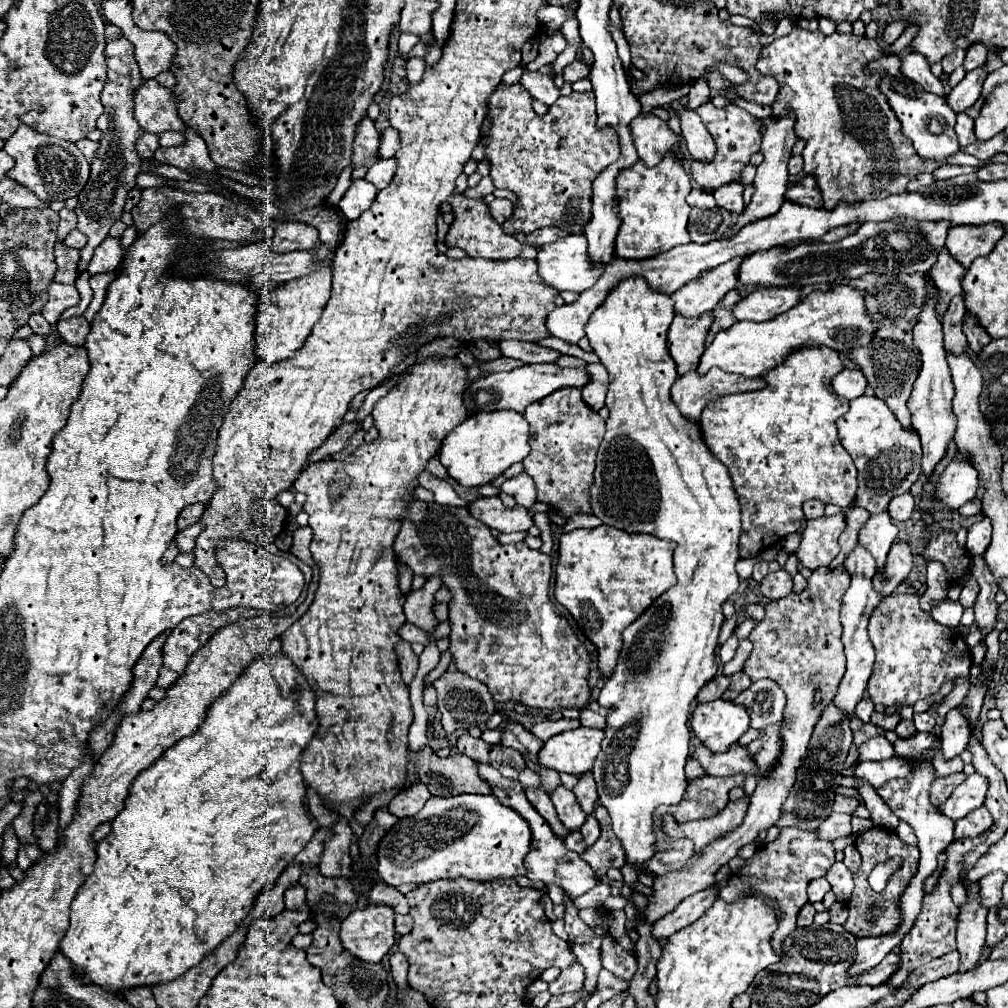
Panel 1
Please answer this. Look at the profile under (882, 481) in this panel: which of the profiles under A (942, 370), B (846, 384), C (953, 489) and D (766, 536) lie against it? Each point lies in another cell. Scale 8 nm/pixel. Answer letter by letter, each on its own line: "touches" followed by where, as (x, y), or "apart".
A: touches (921, 447)
B: touches (856, 397)
C: apart
D: touches (847, 450)

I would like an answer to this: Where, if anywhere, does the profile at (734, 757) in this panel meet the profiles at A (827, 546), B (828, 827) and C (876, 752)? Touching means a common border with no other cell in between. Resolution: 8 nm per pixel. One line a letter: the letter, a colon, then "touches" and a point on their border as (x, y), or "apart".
A: apart
B: apart
C: apart

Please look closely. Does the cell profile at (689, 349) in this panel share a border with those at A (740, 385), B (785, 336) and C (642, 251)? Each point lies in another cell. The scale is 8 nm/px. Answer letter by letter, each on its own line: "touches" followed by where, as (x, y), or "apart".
A: touches (687, 372)
B: touches (700, 357)
C: apart

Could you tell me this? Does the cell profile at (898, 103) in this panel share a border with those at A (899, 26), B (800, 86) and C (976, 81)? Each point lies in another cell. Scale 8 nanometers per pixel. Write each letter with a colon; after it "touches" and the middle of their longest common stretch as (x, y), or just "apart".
A: apart
B: touches (898, 119)
C: touches (949, 106)

